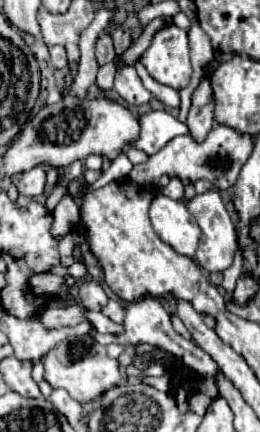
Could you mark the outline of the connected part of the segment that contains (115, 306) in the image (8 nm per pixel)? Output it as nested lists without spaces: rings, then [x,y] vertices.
[[[112,297],[110,301],[108,301],[108,305],[102,309],[102,313],[108,317],[108,319],[112,319],[114,323],[118,323],[118,325],[122,325],[122,321],[124,321],[124,313],[126,313],[126,309],[124,309],[124,303],[120,301],[120,299],[116,299],[116,297]]]

